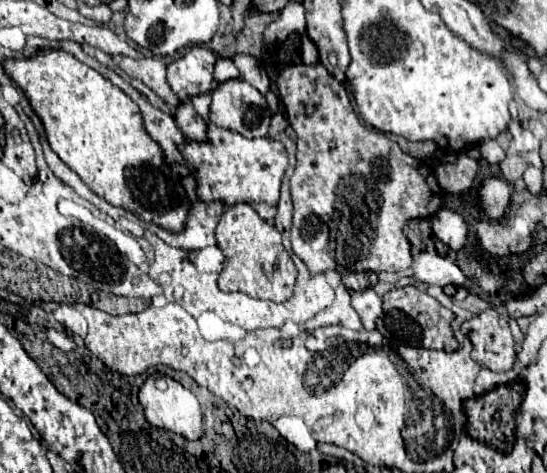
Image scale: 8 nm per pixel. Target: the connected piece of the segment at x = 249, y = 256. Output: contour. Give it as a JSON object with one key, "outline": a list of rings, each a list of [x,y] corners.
{"outline":[[[250,204],[226,206],[216,228],[216,240],[226,254],[226,268],[218,280],[218,286],[224,292],[246,292],[254,298],[272,302],[284,302],[292,296],[298,270],[290,254],[284,250],[276,226],[262,220]]]}

